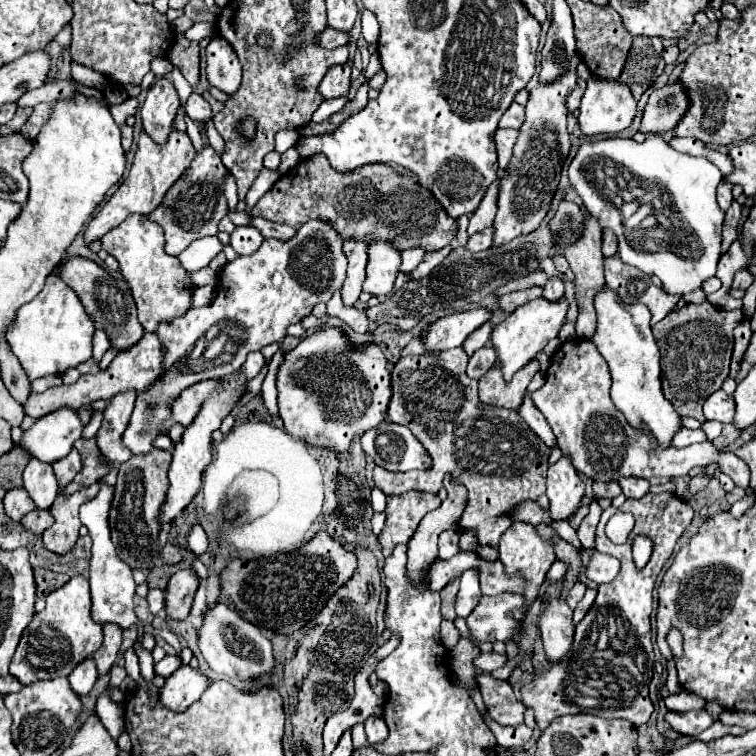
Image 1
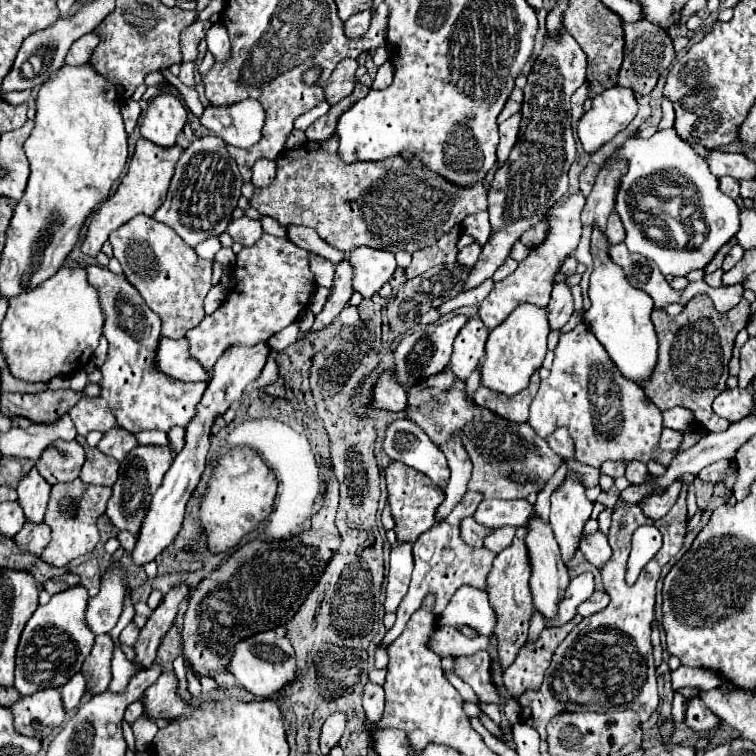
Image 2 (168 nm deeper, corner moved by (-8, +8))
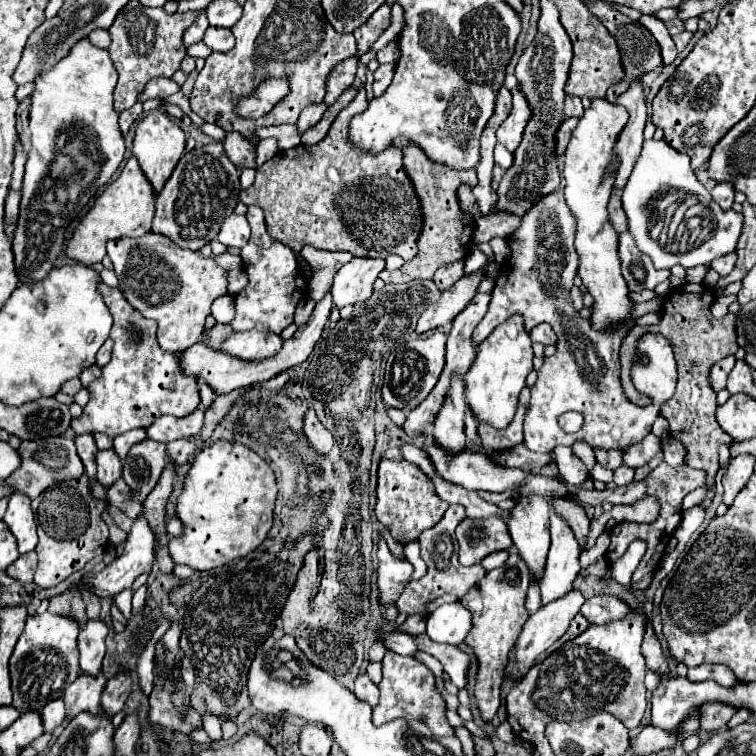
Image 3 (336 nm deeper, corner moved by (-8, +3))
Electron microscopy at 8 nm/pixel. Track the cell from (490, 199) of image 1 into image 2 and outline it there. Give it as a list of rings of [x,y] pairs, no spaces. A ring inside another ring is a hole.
[[[480,212],[480,214],[474,214],[470,218],[466,218],[462,222],[462,228],[466,234],[474,236],[474,240],[484,246],[488,236],[490,236],[490,222],[488,222],[488,212]]]

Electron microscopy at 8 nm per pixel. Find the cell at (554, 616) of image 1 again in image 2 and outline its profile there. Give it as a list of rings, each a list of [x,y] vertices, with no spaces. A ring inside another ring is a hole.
[[[536,514],[528,520],[528,534],[526,534],[526,548],[528,548],[528,560],[532,566],[532,576],[530,576],[530,590],[534,596],[534,608],[540,610],[546,618],[554,618],[558,602],[562,600],[562,594],[570,582],[568,570],[558,554],[558,544],[554,540],[552,528],[548,522],[538,518]]]

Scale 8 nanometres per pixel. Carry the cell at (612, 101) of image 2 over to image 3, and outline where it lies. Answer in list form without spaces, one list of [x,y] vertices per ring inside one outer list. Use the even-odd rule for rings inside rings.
[[[594,99],[590,109],[584,111],[578,127],[572,131],[572,139],[566,149],[566,163],[564,163],[564,179],[566,179],[566,201],[570,209],[576,213],[578,231],[576,231],[576,251],[580,255],[578,275],[582,277],[584,287],[594,297],[590,323],[596,331],[618,331],[626,323],[634,321],[634,301],[630,299],[630,291],[626,281],[620,273],[620,259],[618,259],[618,235],[608,223],[606,205],[612,191],[612,179],[602,179],[608,163],[612,161],[614,153],[612,147],[628,123],[628,111],[622,105],[610,103],[608,99]]]

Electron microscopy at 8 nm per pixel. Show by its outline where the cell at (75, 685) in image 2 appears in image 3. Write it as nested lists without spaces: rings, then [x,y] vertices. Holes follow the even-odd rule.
[[[54,699],[42,709],[42,721],[44,721],[44,731],[54,731],[58,725],[62,725],[66,719],[66,705],[64,699]]]

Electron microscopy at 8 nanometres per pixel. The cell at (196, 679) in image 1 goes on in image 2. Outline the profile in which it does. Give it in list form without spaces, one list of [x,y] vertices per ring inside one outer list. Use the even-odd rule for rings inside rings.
[[[162,674],[144,692],[144,714],[148,718],[178,718],[184,708],[188,708],[178,696],[176,674]]]

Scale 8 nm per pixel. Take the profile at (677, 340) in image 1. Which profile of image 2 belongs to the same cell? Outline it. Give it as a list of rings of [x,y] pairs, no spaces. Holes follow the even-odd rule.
[[[696,294],[692,300],[686,302],[684,310],[676,316],[668,316],[664,310],[654,308],[652,324],[656,328],[656,336],[658,336],[658,362],[656,362],[656,368],[654,368],[650,380],[646,380],[642,384],[646,398],[650,398],[660,410],[668,410],[668,408],[676,408],[676,406],[692,410],[696,426],[700,426],[706,432],[726,430],[730,426],[730,422],[726,422],[724,418],[718,418],[718,414],[714,414],[712,402],[720,392],[726,390],[726,378],[728,378],[726,366],[728,366],[728,360],[732,354],[732,346],[734,346],[738,332],[746,328],[748,318],[750,318],[750,302],[748,300],[742,300],[730,312],[720,314],[720,312],[716,312],[708,294]]]

